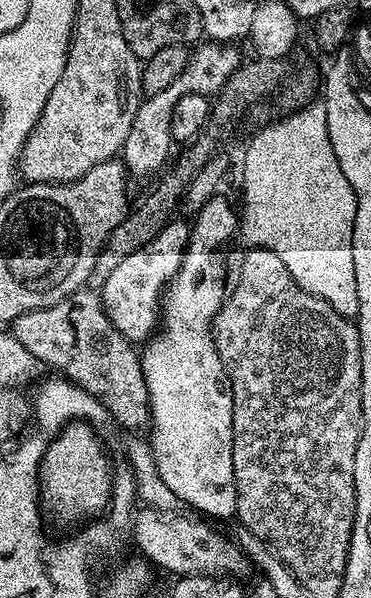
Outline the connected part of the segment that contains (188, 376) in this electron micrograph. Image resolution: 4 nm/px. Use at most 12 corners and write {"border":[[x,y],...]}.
{"border":[[198,211],[142,346],[149,444],[178,502],[236,516],[233,391],[213,322],[241,217]]}

